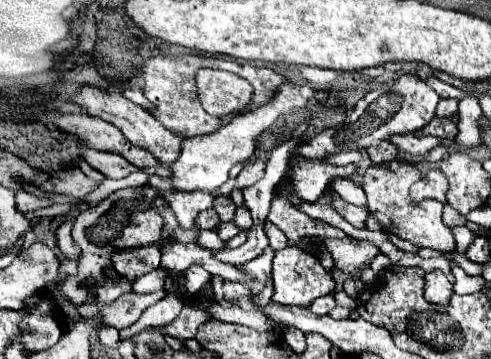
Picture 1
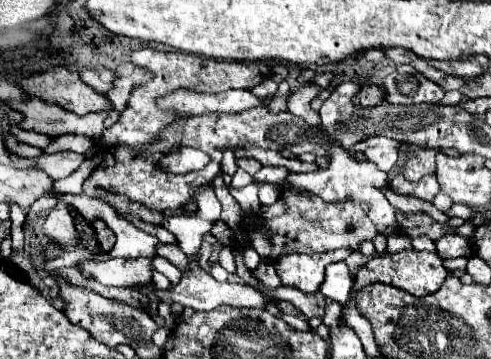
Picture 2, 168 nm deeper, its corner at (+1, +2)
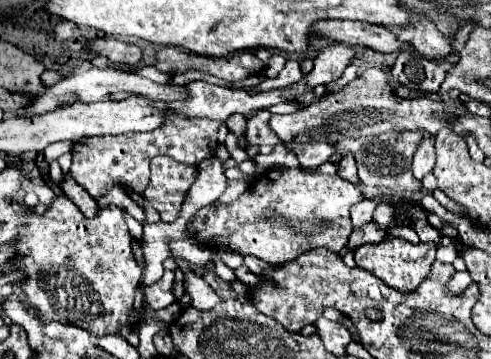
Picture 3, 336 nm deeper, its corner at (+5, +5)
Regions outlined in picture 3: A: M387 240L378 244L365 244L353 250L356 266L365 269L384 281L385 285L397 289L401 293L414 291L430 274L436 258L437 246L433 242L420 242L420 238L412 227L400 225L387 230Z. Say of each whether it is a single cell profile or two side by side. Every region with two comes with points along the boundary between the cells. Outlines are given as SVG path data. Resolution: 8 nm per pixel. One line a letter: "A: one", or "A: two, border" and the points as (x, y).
A: two, border (388, 239), (391, 236), (400, 236), (413, 243), (421, 242)

